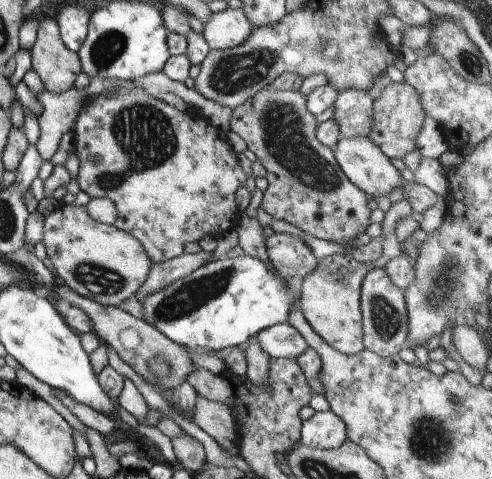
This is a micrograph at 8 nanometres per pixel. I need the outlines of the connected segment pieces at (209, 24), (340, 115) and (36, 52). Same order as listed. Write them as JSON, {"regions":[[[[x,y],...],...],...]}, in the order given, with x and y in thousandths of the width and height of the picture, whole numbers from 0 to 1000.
{"regions":[[[[459,15],[425,31],[407,73],[429,104],[457,104],[496,86],[512,58],[490,19]]],[[[707,184],[685,194],[677,251],[687,259],[691,284],[742,286],[752,273],[756,213],[738,186]]],[[[108,40],[79,44],[71,86],[61,100],[63,144],[106,198],[148,184],[152,159],[167,150],[154,111],[132,100]]]]}

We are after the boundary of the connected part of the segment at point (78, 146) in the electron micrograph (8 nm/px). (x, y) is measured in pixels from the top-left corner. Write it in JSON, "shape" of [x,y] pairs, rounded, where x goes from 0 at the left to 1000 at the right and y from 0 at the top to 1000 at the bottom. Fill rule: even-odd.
{"shape":[[[276,180],[266,188],[246,186],[234,188],[234,192],[177,200],[159,230],[144,271],[150,288],[150,319],[161,332],[154,376],[163,397],[179,405],[183,413],[213,411],[226,418],[236,434],[236,457],[230,472],[274,497],[309,549],[325,549],[362,537],[374,526],[376,509],[398,505],[411,493],[439,495],[478,476],[486,455],[486,441],[478,430],[478,397],[496,384],[500,363],[494,361],[486,334],[478,328],[478,317],[459,290],[459,278],[445,265],[429,261],[419,246],[392,246],[388,238],[364,234],[325,207],[299,196],[287,182]]]}

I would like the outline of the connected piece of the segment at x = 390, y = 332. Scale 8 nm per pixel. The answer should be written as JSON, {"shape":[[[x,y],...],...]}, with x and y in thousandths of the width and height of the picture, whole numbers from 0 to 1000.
{"shape":[[[750,562],[732,593],[734,706],[742,729],[776,745],[807,741],[827,714],[827,649],[821,610],[774,562]]]}

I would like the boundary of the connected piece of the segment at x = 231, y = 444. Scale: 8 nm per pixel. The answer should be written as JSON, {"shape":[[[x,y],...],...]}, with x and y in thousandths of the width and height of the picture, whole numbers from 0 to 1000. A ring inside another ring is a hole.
{"shape":[[[396,823],[396,827],[390,881],[429,910],[463,946],[484,950],[478,923],[482,910],[465,854],[449,841],[421,835],[409,825]]]}

